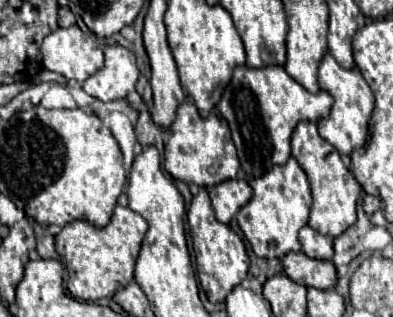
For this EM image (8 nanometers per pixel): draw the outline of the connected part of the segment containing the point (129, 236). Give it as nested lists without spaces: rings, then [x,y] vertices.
[[[121,205],[115,207],[115,213],[105,227],[93,227],[83,219],[67,223],[55,237],[55,247],[69,271],[67,289],[71,295],[83,301],[97,301],[101,297],[113,297],[121,287],[125,287],[133,279],[135,261],[145,233],[147,221],[139,213]]]

